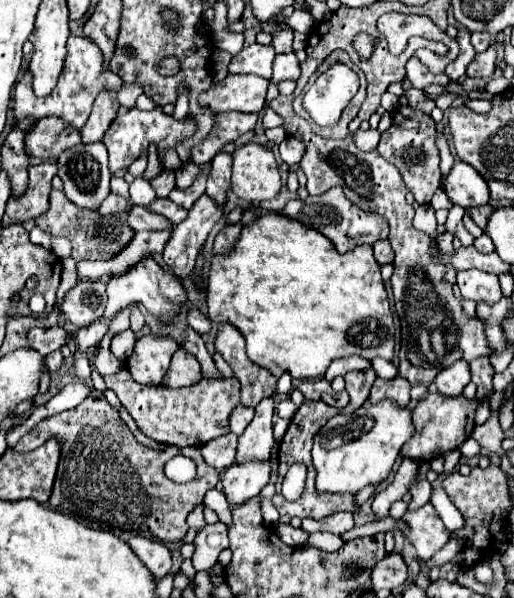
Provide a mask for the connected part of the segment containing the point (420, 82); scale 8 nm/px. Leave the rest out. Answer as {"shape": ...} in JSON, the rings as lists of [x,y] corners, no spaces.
{"shape":[[[411,58],[411,60],[407,62],[407,78],[411,80],[411,84],[413,84],[415,88],[421,88],[421,90],[425,90],[425,88],[431,86],[431,84],[447,86],[447,84],[451,82],[445,74],[431,74],[431,72],[427,70],[427,66],[423,66],[417,58]]]}

